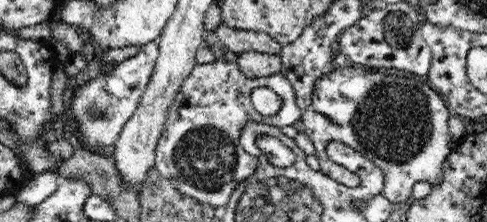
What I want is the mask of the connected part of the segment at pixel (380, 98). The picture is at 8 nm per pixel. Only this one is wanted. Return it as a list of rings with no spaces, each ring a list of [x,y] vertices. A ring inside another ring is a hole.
[[[351,64],[317,77],[311,94],[311,106],[302,114],[305,132],[315,144],[315,156],[321,162],[331,160],[327,155],[327,146],[331,142],[343,142],[357,153],[365,155],[384,173],[385,181],[382,195],[393,203],[405,203],[412,194],[415,182],[427,182],[432,186],[443,178],[443,164],[451,153],[448,121],[450,111],[435,90],[423,88],[423,94],[388,94],[387,75],[376,70]]]

